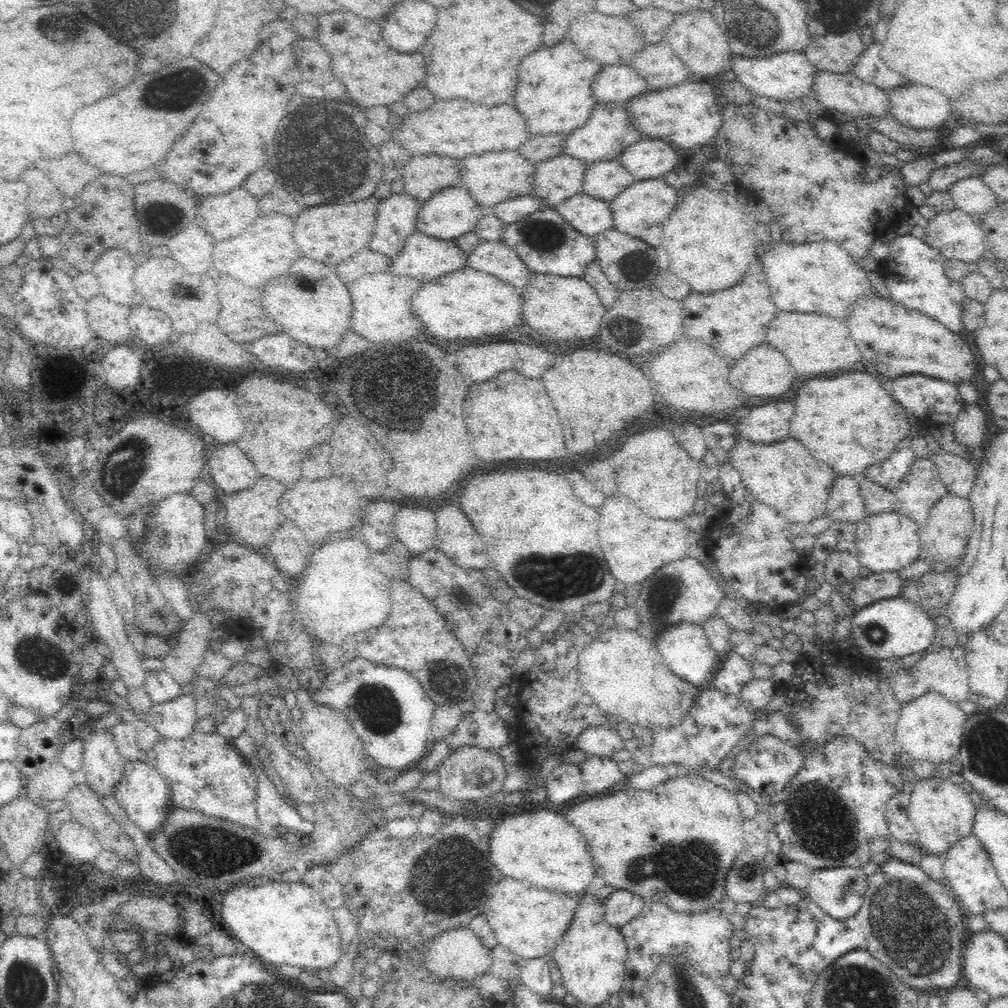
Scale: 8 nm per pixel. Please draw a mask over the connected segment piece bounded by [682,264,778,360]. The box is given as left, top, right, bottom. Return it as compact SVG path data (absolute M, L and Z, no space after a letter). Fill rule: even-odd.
M752 264L748 274L736 286L714 292L714 294L696 294L694 292L682 304L684 304L682 320L684 320L684 328L686 328L684 332L688 336L702 338L704 344L714 346L720 356L734 358L734 360L742 358L750 348L764 344L766 330L778 312L774 308L772 294L770 294L770 288L766 286L764 270L760 264ZM692 314L694 314L694 322L692 322Z

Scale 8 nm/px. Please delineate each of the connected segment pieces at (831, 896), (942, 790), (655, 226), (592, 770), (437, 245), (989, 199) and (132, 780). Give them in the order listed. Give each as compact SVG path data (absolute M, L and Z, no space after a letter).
M841 866L816 869L803 895L832 918L846 920L862 906L868 877L862 868Z
M933 777L915 783L907 808L907 815L918 833L916 844L924 854L935 855L944 855L957 840L973 834L975 812L976 807L964 785L949 778Z
M662 178L634 181L609 201L609 208L613 214L613 228L639 238L650 246L658 247L661 243L663 224L680 200L680 192L665 183Z
M590 755L578 766L585 781L584 794L588 796L604 794L614 784L624 783L627 777L622 773L620 764L611 758Z
M414 231L392 260L392 270L420 282L430 282L467 266L467 253L454 240L440 240Z
M981 177L964 178L955 182L948 190L951 196L954 209L960 209L966 214L970 214L976 217L981 217L987 212L990 212L1000 201L996 198L996 195L981 179Z
M138 759L127 761L123 770L122 777L114 791L118 804L126 810L130 820L136 822L144 832L158 830L166 820L166 808L169 810L171 807L170 790L166 779L150 763Z

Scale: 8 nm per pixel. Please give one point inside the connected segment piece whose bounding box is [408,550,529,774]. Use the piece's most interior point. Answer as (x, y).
(493, 638)

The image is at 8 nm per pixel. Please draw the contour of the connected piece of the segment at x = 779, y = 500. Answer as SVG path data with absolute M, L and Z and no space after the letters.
M740 438L734 448L728 450L728 464L732 464L736 470L740 470L744 487L762 504L772 506L780 514L792 523L806 525L810 530L810 524L816 518L828 514L828 500L832 486L834 472L824 462L814 460L808 450L798 444L796 440L784 440L778 444L760 444Z

